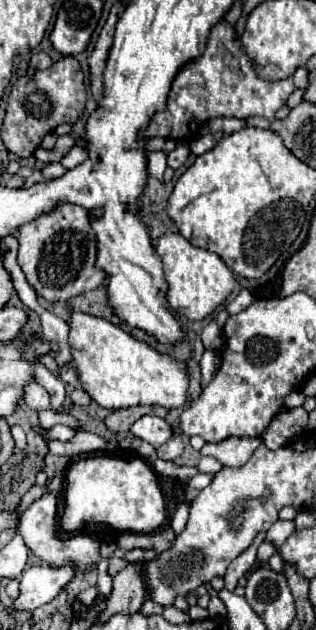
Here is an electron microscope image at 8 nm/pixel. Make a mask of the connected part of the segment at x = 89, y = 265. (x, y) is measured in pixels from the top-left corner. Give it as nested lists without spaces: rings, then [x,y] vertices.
[[[59,203],[53,207],[53,211],[49,213],[41,213],[37,219],[25,223],[19,229],[19,265],[27,277],[27,281],[31,283],[31,287],[37,291],[37,295],[41,295],[47,301],[67,301],[71,297],[81,295],[83,291],[91,291],[97,289],[99,285],[105,283],[107,273],[103,269],[97,267],[97,235],[91,227],[91,219],[99,219],[103,217],[103,209],[83,209],[79,205],[73,203]]]

